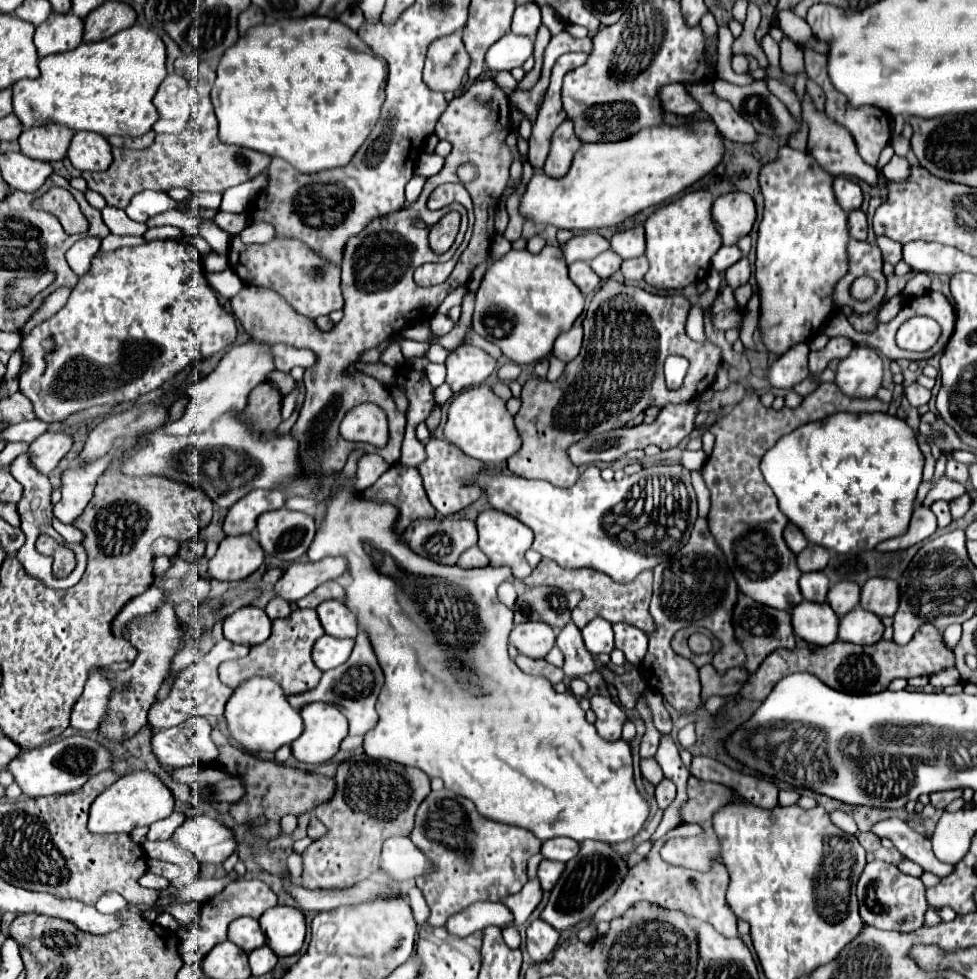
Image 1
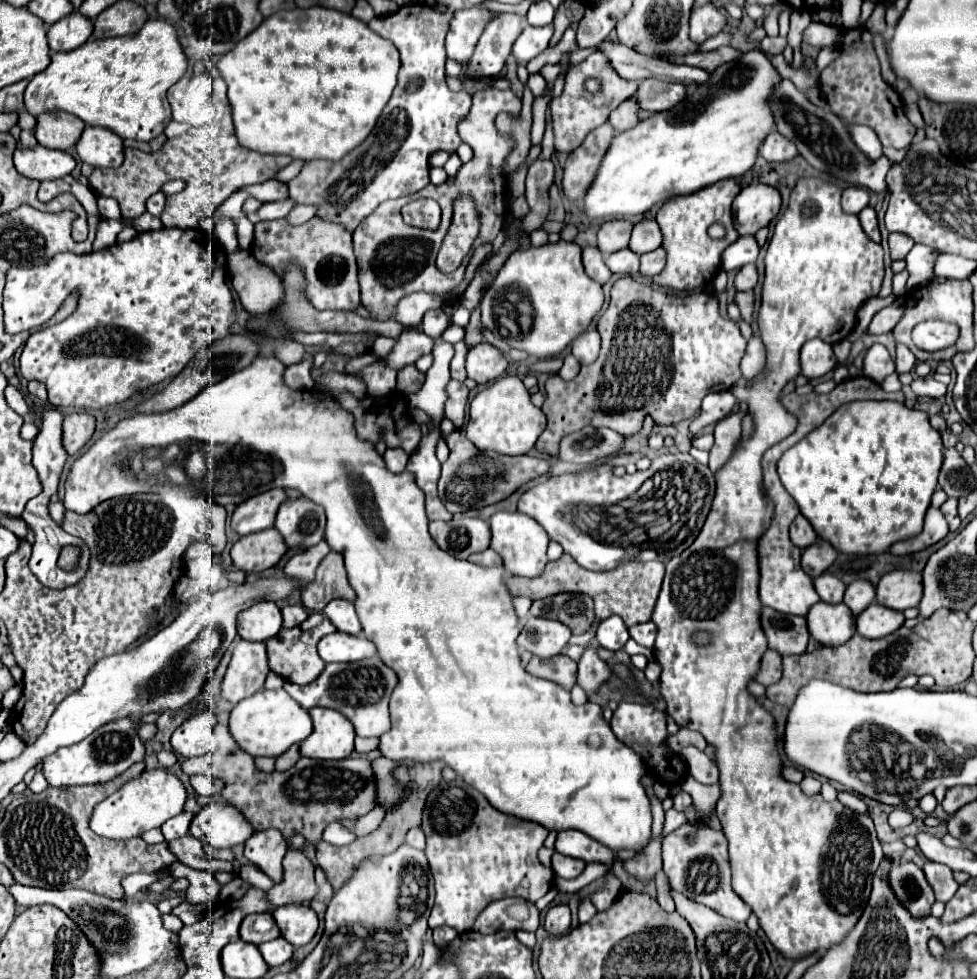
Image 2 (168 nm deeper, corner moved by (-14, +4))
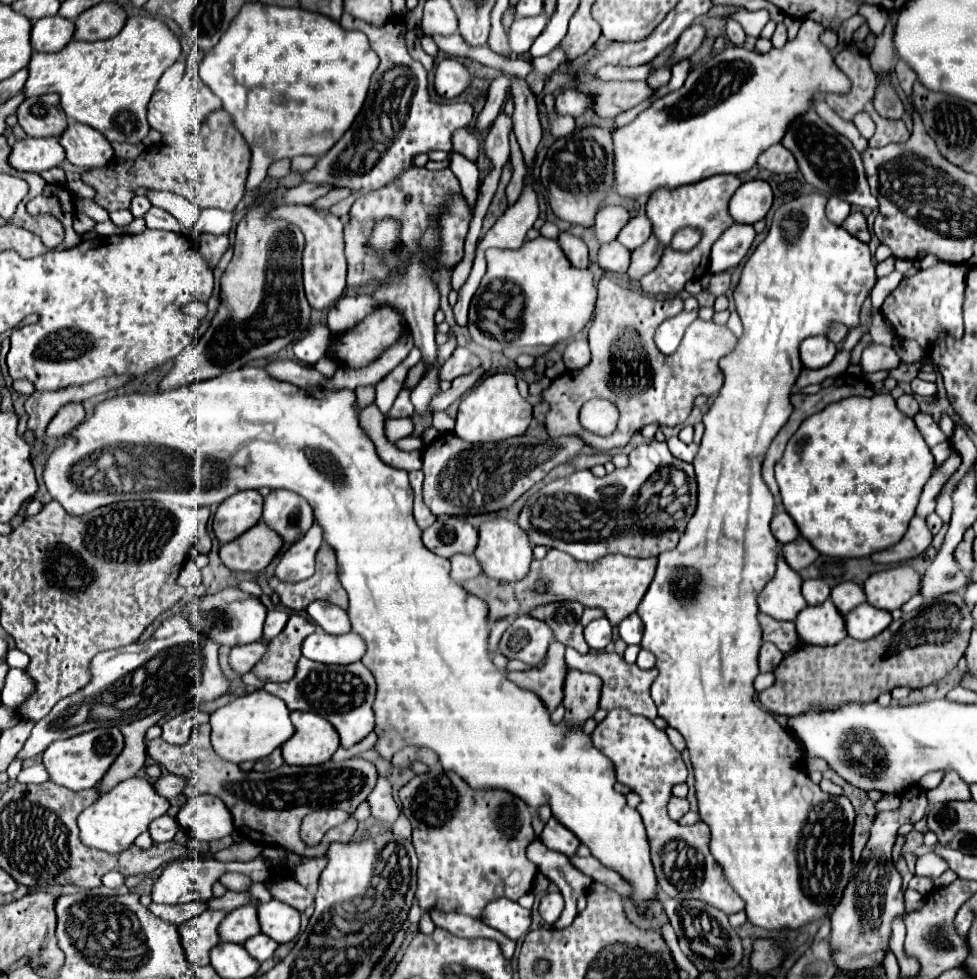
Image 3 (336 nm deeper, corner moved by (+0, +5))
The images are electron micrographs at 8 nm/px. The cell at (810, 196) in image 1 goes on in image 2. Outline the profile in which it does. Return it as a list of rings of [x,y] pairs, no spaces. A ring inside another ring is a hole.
[[[812,177],[812,179],[800,179],[798,185],[794,187],[792,195],[790,195],[788,211],[786,211],[786,213],[780,217],[780,221],[776,223],[776,229],[774,229],[774,235],[772,235],[772,239],[770,239],[770,245],[768,245],[768,251],[766,251],[766,259],[764,259],[764,261],[766,261],[766,275],[764,275],[764,285],[762,285],[762,303],[760,303],[760,311],[758,311],[760,337],[762,337],[762,343],[764,343],[764,347],[766,347],[766,365],[764,365],[764,369],[762,369],[754,379],[750,379],[750,387],[738,387],[734,385],[730,389],[732,394],[738,397],[739,401],[744,401],[744,403],[748,405],[748,413],[752,415],[752,421],[754,421],[754,431],[752,431],[752,435],[750,435],[748,439],[740,439],[740,441],[738,441],[738,445],[736,445],[732,457],[716,471],[716,495],[714,495],[712,509],[710,509],[710,513],[708,513],[708,517],[706,517],[706,523],[704,523],[702,531],[698,533],[696,541],[694,541],[684,553],[680,553],[678,557],[672,557],[672,559],[666,563],[666,577],[664,577],[660,597],[658,597],[656,607],[654,607],[654,613],[652,613],[652,621],[654,621],[656,627],[658,627],[658,637],[656,637],[656,643],[654,643],[654,655],[656,655],[654,659],[662,665],[660,695],[662,695],[664,701],[668,703],[668,715],[674,717],[674,721],[676,721],[680,727],[688,727],[688,729],[692,729],[692,731],[698,731],[698,733],[700,733],[710,745],[714,745],[714,749],[716,749],[714,757],[716,757],[716,765],[718,765],[718,771],[720,771],[720,799],[716,801],[716,815],[718,815],[718,819],[720,819],[720,823],[722,823],[722,831],[724,831],[724,835],[726,835],[726,839],[728,839],[728,847],[730,847],[732,887],[734,887],[734,891],[742,897],[742,901],[748,903],[748,905],[752,907],[752,911],[758,915],[760,927],[764,929],[764,933],[766,933],[766,937],[770,939],[770,943],[772,943],[778,951],[782,951],[786,957],[792,957],[792,959],[810,955],[810,953],[814,953],[814,951],[830,949],[832,945],[836,945],[838,941],[842,941],[842,937],[854,927],[854,923],[856,923],[858,917],[862,915],[862,909],[866,907],[866,901],[868,901],[868,897],[870,897],[870,881],[872,881],[872,875],[876,873],[880,861],[884,859],[882,845],[880,845],[880,841],[878,841],[878,837],[876,837],[874,823],[872,823],[872,819],[870,819],[868,813],[856,813],[856,811],[844,807],[840,801],[824,801],[820,793],[816,793],[816,795],[806,795],[806,793],[800,789],[800,785],[790,783],[790,781],[786,781],[786,779],[782,777],[782,759],[780,759],[780,753],[778,753],[778,749],[776,749],[776,741],[778,741],[776,721],[774,721],[774,717],[756,701],[756,697],[748,691],[748,683],[750,683],[750,681],[756,677],[756,673],[760,671],[760,659],[762,659],[762,655],[764,655],[766,649],[768,649],[766,635],[764,635],[762,625],[760,625],[760,613],[762,613],[762,603],[760,603],[760,599],[758,599],[760,569],[758,569],[758,551],[756,551],[754,547],[756,547],[758,539],[762,537],[762,533],[766,533],[766,527],[770,527],[770,523],[772,523],[772,517],[774,517],[774,503],[768,499],[768,495],[766,495],[766,491],[764,491],[764,483],[762,483],[762,465],[760,465],[760,461],[762,461],[764,451],[770,449],[770,445],[776,445],[778,441],[782,441],[784,437],[788,437],[788,435],[796,429],[796,425],[798,425],[796,417],[794,417],[790,411],[786,411],[786,407],[782,405],[780,393],[782,393],[782,389],[786,387],[788,381],[792,381],[792,379],[796,379],[796,377],[800,375],[800,349],[802,349],[802,345],[804,345],[808,339],[814,339],[814,337],[820,337],[820,339],[824,339],[824,341],[842,341],[846,335],[850,335],[850,333],[854,331],[854,327],[856,327],[856,311],[858,311],[858,307],[860,307],[866,299],[878,295],[878,291],[880,291],[880,287],[882,287],[882,279],[884,279],[882,245],[874,243],[874,241],[862,231],[860,221],[858,221],[856,215],[848,215],[848,213],[842,211],[842,207],[840,207],[840,195],[842,195],[842,189],[840,189],[838,185],[826,183],[826,181],[816,179],[816,177]],[[698,631],[706,631],[706,633],[710,635],[708,645],[696,645],[696,643],[692,641],[692,635],[698,633]]]

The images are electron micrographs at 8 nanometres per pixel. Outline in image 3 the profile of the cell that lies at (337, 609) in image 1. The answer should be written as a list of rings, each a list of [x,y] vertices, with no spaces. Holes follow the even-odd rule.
[[[318,600],[318,602],[312,602],[306,608],[306,612],[328,634],[346,634],[346,632],[350,632],[350,620],[348,620],[346,610],[342,610],[334,604]]]

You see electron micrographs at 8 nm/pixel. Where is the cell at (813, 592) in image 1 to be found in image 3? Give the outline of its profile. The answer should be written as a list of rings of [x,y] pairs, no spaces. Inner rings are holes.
[[[804,580],[802,596],[810,606],[822,604],[830,596],[830,586],[824,580]]]

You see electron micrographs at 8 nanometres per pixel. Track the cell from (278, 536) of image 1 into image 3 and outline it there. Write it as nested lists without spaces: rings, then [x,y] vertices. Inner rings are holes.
[[[272,490],[264,498],[262,520],[286,544],[294,544],[314,524],[308,502],[290,490]]]

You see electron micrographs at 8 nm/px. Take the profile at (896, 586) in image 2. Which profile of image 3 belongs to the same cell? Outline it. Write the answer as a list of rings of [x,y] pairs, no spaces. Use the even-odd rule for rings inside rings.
[[[912,566],[888,568],[864,582],[868,604],[882,610],[896,610],[920,590],[920,574]]]

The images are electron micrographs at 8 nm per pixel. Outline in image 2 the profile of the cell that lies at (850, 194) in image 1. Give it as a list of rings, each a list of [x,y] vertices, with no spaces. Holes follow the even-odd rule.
[[[848,187],[842,191],[842,209],[846,213],[854,213],[858,215],[866,205],[868,205],[868,191],[866,189],[858,189],[858,187]]]

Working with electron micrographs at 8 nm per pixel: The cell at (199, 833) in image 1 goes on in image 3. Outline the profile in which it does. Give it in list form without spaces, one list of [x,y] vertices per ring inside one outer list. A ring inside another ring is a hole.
[[[196,796],[180,808],[176,816],[182,830],[190,832],[202,842],[220,840],[234,832],[232,814],[226,804],[216,796]]]

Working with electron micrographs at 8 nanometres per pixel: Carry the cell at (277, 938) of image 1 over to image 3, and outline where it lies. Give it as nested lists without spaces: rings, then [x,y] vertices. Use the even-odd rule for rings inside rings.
[[[270,900],[258,904],[258,920],[262,932],[278,944],[292,942],[300,932],[300,912],[284,902]]]

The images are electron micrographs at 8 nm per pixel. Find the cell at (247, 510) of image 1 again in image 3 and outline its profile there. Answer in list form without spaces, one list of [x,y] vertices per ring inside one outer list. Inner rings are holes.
[[[242,490],[218,506],[214,516],[214,534],[220,544],[232,542],[242,532],[252,528],[262,516],[262,494],[258,490]]]

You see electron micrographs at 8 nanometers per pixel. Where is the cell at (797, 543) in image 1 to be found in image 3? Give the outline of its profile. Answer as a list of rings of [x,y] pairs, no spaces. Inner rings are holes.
[[[780,512],[772,518],[770,522],[770,528],[772,528],[772,534],[774,538],[780,542],[780,544],[788,544],[792,540],[796,540],[800,536],[794,520],[788,516],[788,512]]]

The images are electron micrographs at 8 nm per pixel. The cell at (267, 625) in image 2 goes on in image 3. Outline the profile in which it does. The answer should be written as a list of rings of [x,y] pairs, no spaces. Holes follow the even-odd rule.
[[[226,588],[218,594],[204,596],[204,598],[194,598],[186,606],[186,612],[198,632],[204,632],[212,640],[224,646],[240,646],[240,644],[252,644],[262,640],[262,628],[266,620],[266,606],[252,594],[240,592],[236,588]]]

